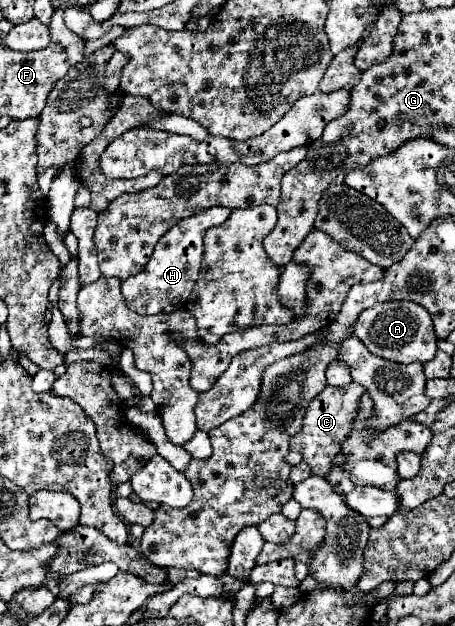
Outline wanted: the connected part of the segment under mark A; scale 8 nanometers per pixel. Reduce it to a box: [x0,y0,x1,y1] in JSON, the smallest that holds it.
[354,302,438,364]

